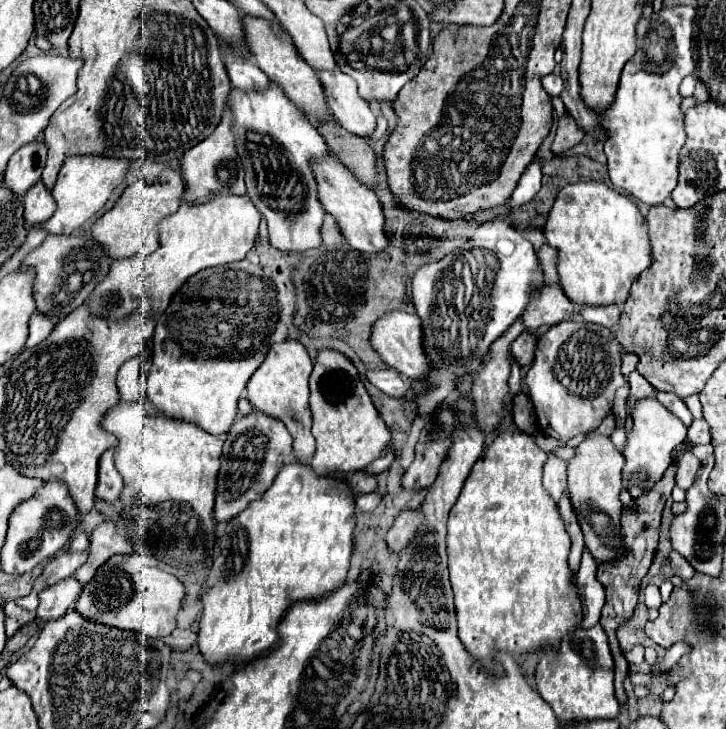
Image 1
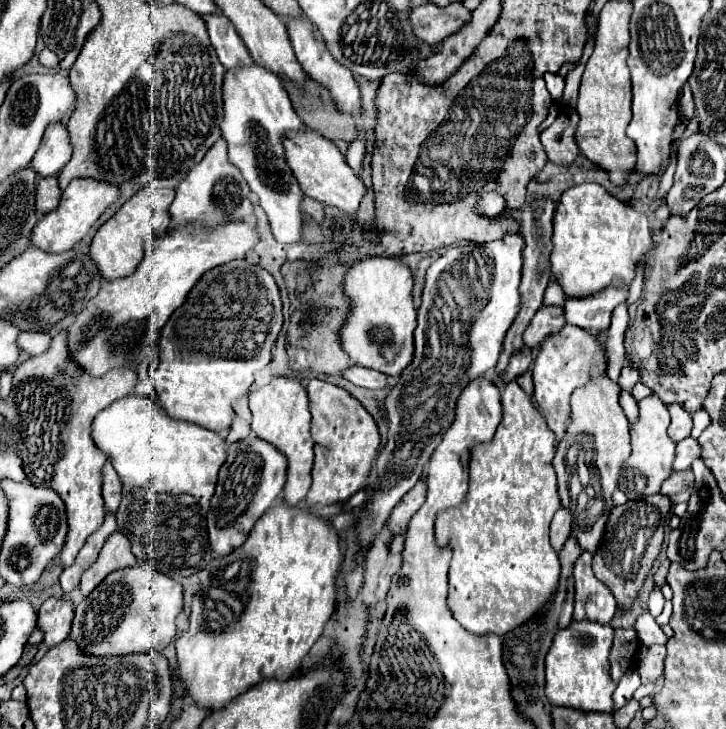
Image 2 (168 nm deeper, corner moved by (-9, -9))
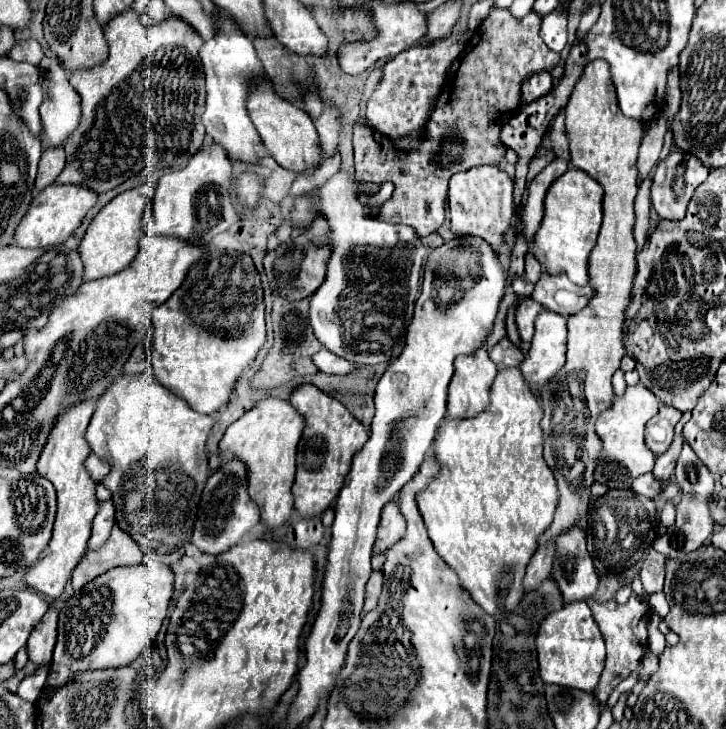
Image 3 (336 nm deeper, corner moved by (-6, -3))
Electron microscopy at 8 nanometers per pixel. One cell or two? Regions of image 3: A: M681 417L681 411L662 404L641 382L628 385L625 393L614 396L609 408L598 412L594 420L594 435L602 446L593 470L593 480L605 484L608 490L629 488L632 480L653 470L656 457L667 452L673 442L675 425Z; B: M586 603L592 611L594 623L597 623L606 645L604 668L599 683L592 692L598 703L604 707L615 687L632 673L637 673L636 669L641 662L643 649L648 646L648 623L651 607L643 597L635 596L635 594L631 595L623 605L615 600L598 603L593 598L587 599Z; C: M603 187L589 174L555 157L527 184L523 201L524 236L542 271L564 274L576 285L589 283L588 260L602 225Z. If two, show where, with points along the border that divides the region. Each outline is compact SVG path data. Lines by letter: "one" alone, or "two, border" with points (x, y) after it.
A: two, border (661, 403), (658, 410), (644, 424), (643, 432), (644, 444), (656, 456)
B: one
C: two, border (570, 166), (546, 189), (541, 220), (529, 245)

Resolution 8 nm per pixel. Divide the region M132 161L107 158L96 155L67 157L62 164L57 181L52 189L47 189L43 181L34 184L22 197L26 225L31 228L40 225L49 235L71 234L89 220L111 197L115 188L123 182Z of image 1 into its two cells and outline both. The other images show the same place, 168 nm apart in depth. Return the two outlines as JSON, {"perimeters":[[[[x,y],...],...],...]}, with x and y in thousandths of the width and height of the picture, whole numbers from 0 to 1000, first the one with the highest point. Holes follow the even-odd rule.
{"perimeters":[[[[135,211],[92,215],[85,225],[74,257],[69,259],[79,287],[70,299],[55,307],[56,313],[73,324],[98,321],[101,316],[109,318],[106,313],[117,302],[123,302],[131,291],[139,288],[158,258],[165,255],[180,224],[182,221],[147,217],[135,214]]],[[[59,248],[47,252],[30,270],[33,283],[33,299],[36,309],[43,313],[59,307],[66,299],[73,296],[79,287],[76,274],[69,259],[62,257]]]]}

